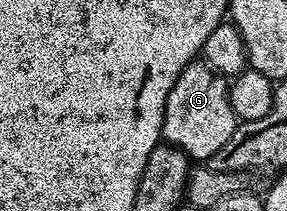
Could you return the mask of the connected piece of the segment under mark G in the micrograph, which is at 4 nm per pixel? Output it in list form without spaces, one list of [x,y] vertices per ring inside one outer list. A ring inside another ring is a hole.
[[[193,61],[174,81],[170,97],[166,97],[164,120],[160,134],[163,142],[185,153],[192,161],[210,161],[234,133],[237,117],[230,109],[229,80],[212,71],[202,61]]]

